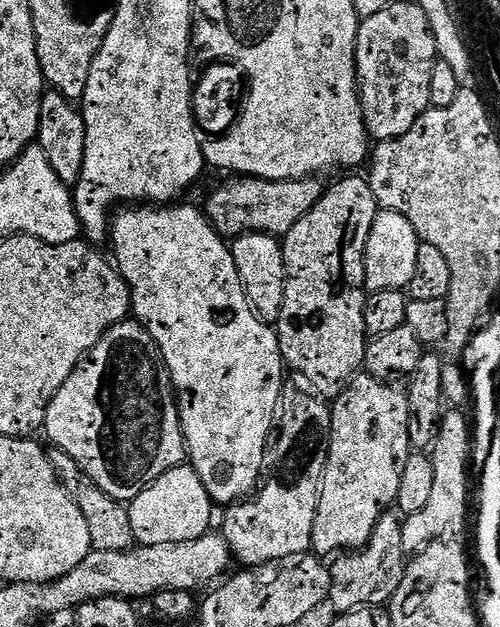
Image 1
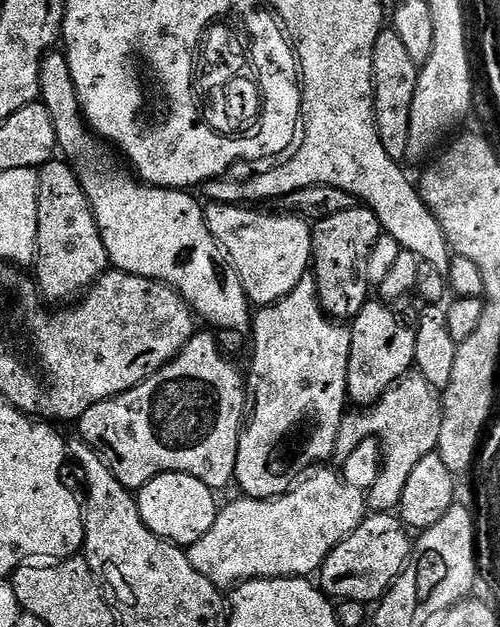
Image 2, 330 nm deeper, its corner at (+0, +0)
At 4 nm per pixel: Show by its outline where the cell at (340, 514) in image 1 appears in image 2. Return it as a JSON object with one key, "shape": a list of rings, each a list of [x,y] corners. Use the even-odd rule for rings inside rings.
{"shape":[[[369,299],[350,321],[350,362],[346,370],[348,399],[356,406],[371,406],[413,371],[416,363],[416,329],[391,304]]]}

